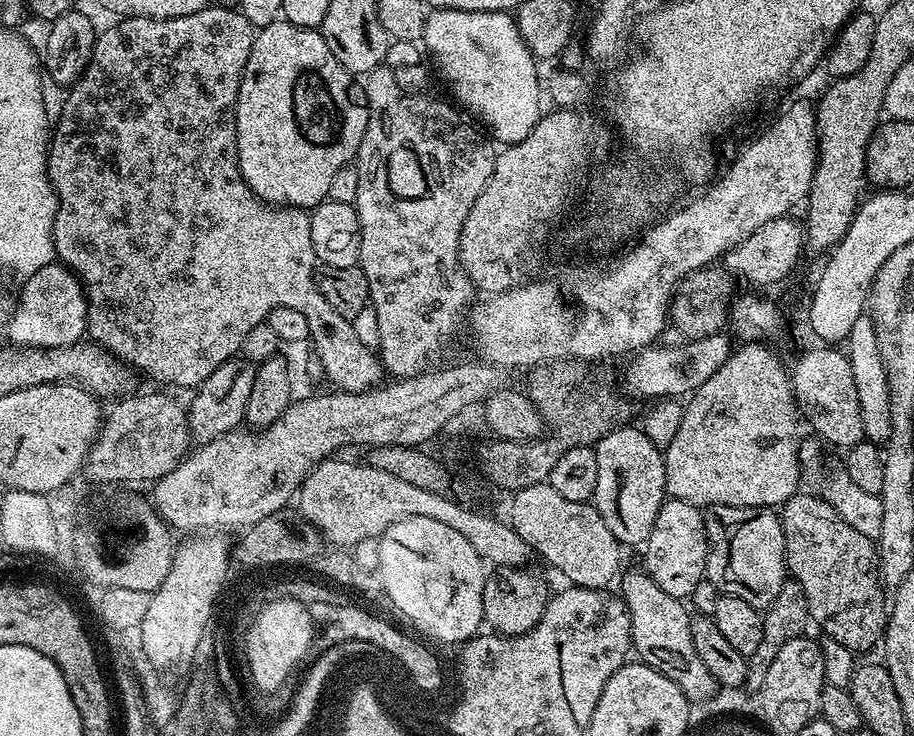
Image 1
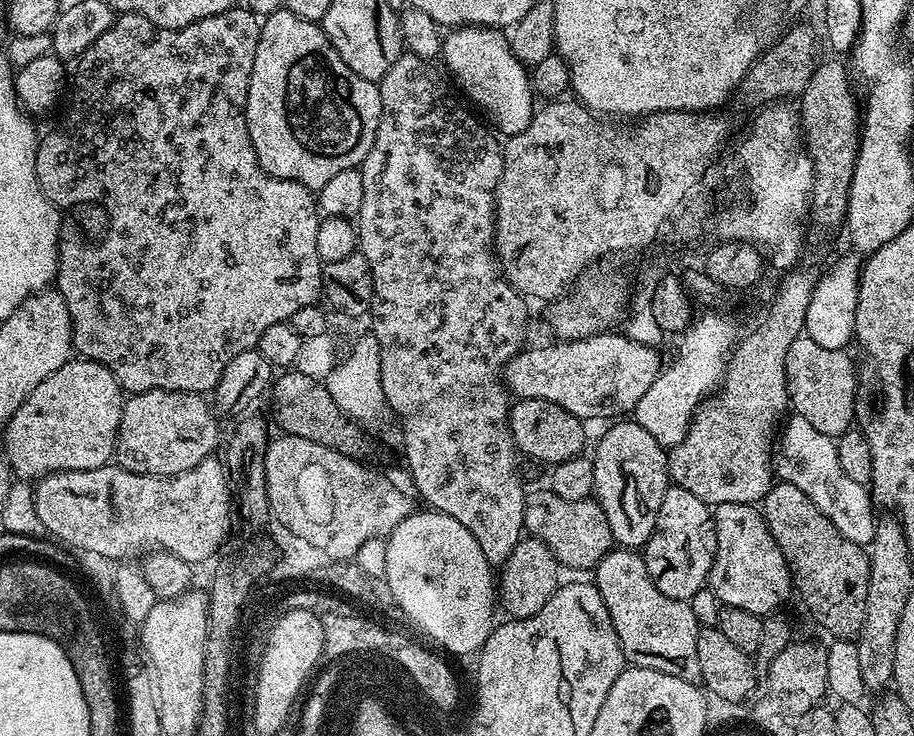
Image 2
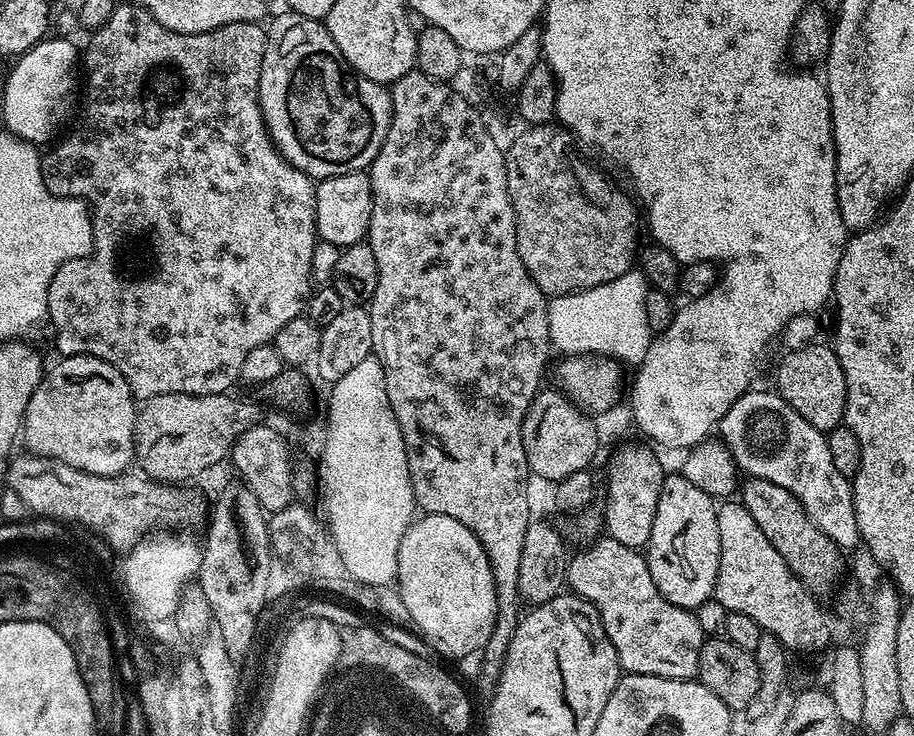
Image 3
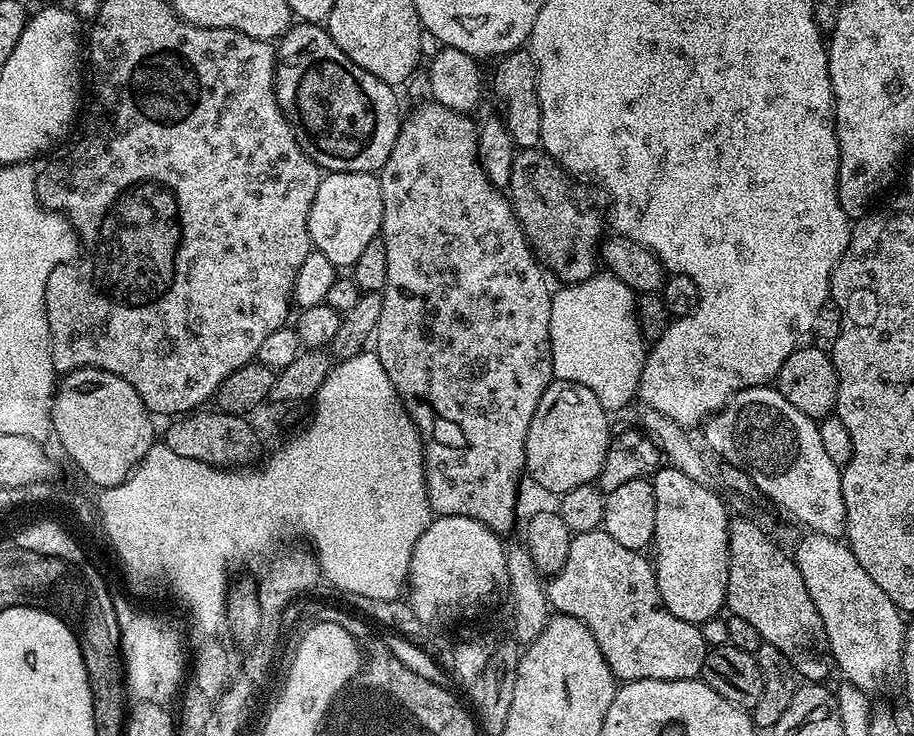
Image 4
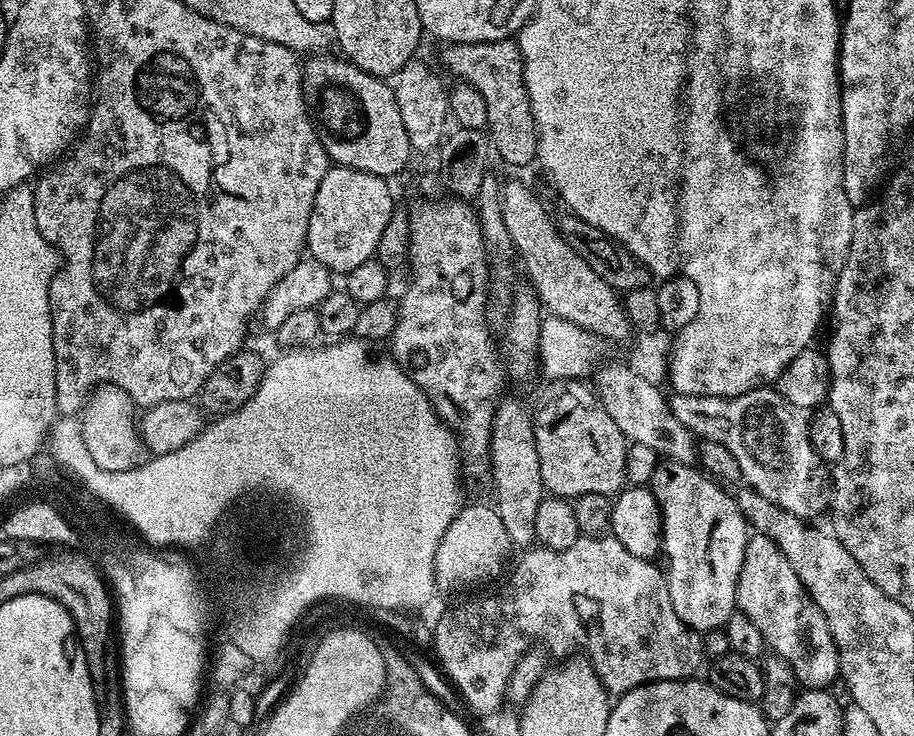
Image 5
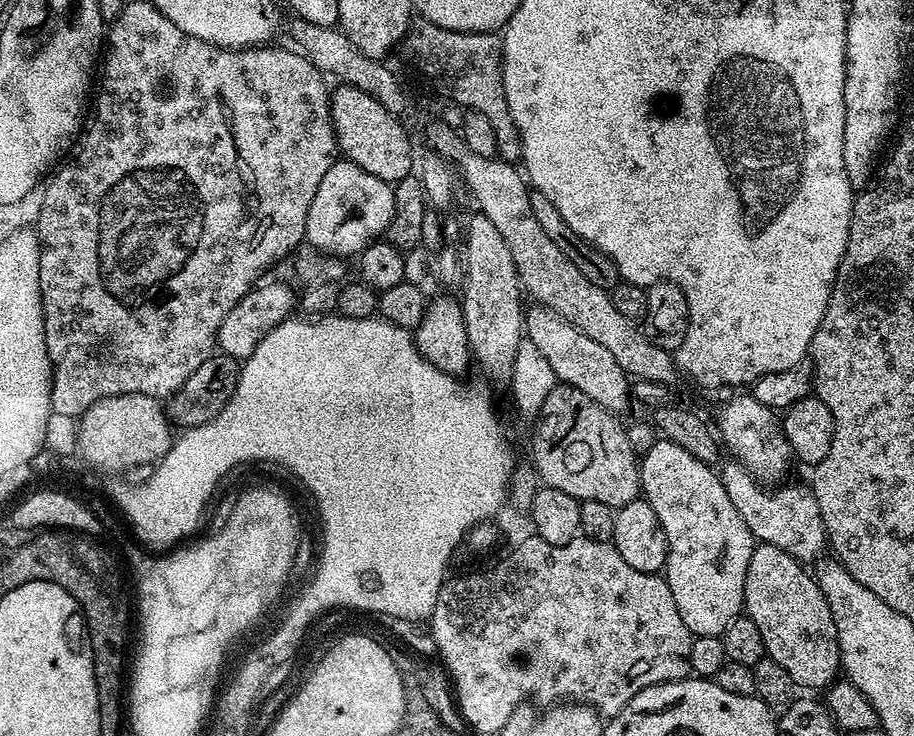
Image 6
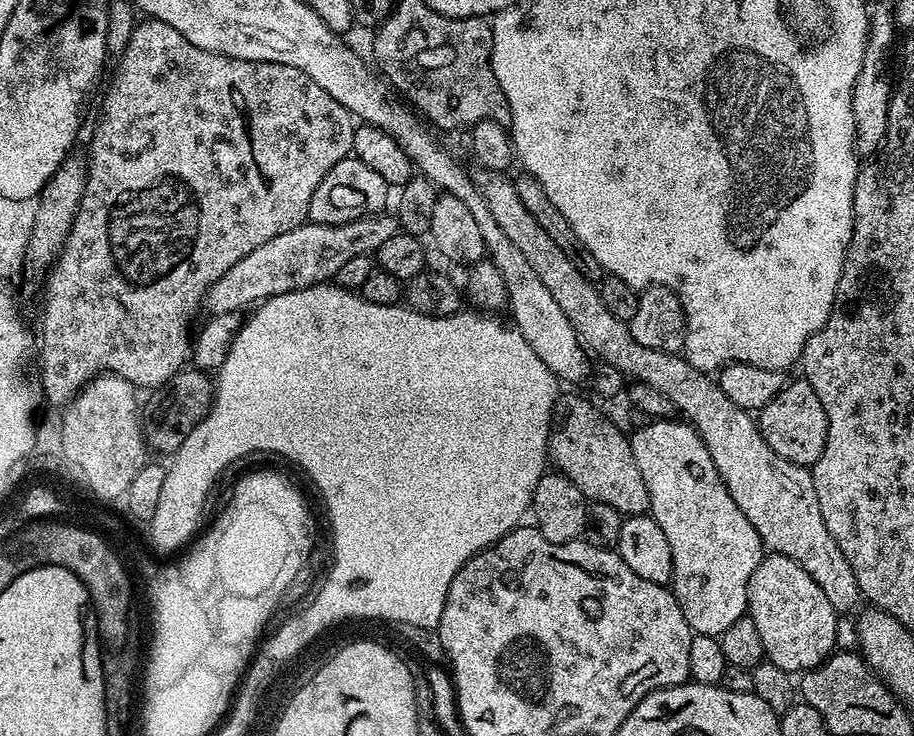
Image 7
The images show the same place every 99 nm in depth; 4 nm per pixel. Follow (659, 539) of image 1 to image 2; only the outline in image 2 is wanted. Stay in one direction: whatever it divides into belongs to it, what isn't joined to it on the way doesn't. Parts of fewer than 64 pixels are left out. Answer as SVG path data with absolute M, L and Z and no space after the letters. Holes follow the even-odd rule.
M670 486L662 498L662 506L658 506L658 522L652 531L652 537L642 549L642 555L646 562L648 577L666 594L666 598L691 601L698 590L708 584L708 576L712 572L712 563L716 557L716 521L714 512L702 498L694 498L690 490L682 490Z

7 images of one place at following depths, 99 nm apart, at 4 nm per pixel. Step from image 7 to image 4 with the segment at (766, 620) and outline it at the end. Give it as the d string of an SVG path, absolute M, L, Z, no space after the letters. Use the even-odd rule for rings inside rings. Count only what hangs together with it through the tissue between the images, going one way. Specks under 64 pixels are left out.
M733 519L729 523L728 549L730 566L727 611L738 618L746 618L746 622L758 630L763 643L774 646L774 650L782 650L782 654L790 658L797 677L808 682L827 681L827 676L834 672L834 661L830 642L826 638L826 626L822 626L822 614L818 614L818 606L814 606L814 598L810 598L810 590L806 590L806 582L802 582L802 574L795 559L789 553L787 556L752 520Z

